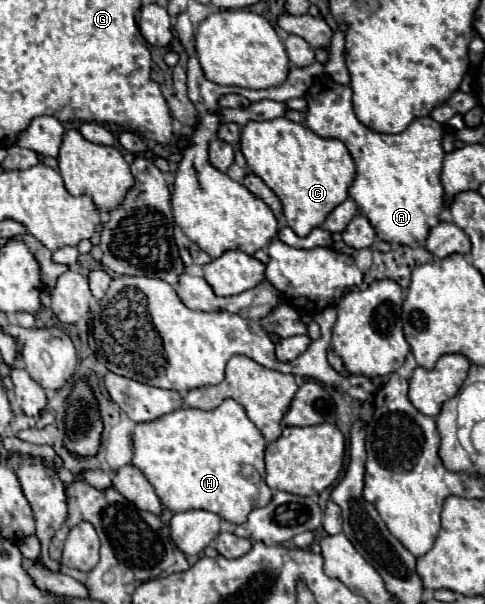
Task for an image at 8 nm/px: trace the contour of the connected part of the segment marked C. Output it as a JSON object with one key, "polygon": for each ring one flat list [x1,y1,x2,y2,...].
{"polygon":[[286,118,266,122,252,120,242,128,240,150,248,168,280,198,286,222,298,236,308,236,312,228,320,226,326,216,348,198,356,164,346,146,336,138,322,138,304,124]]}

